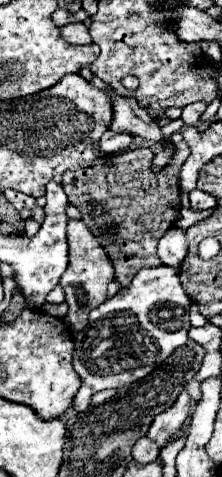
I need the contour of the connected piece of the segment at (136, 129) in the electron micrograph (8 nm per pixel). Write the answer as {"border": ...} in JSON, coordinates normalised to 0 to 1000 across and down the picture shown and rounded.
{"border":[[[523,193],[486,197],[514,222],[514,252],[505,252],[505,273],[514,277],[586,277],[595,285],[640,285],[658,294],[712,298],[712,302],[757,302],[748,285],[730,281],[721,264],[694,256],[694,247],[667,243],[649,226],[604,205],[541,205]]]}

